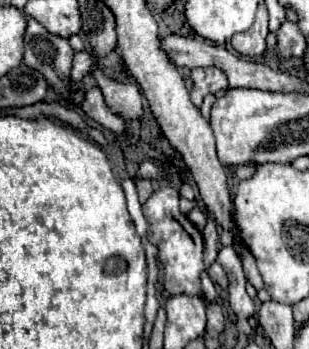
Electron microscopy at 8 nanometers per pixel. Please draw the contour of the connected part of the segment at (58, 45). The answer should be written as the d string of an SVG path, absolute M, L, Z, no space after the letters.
M27 16L23 62L43 72L49 86L61 92L69 84L71 60L73 48L69 46L69 42L57 34L47 32L37 20Z

